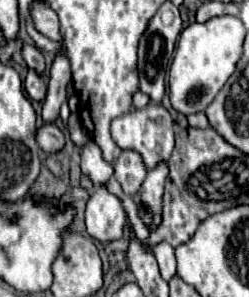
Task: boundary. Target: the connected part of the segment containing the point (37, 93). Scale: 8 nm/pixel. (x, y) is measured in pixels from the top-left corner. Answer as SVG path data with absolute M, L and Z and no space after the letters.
M29 70L27 78L25 78L25 92L29 96L29 100L43 100L47 86L45 80L41 76L37 76L33 70Z

